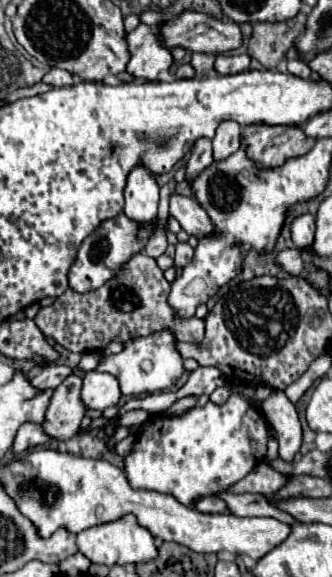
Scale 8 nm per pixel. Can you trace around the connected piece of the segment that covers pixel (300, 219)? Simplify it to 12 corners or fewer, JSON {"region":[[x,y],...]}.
{"region":[[296,216],[290,234],[296,248],[314,240],[314,216]]}

